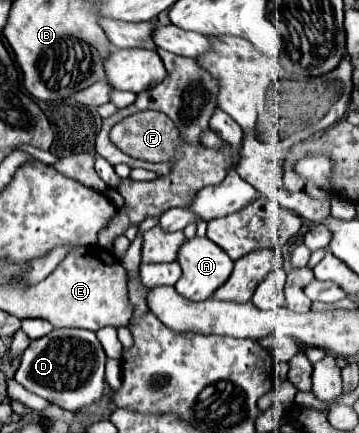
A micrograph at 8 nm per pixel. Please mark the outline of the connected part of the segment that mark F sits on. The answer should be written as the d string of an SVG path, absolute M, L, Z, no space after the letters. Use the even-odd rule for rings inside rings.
M145 110L147 114L133 114L131 118L115 124L111 128L111 142L119 148L125 150L125 154L139 158L139 160L153 160L153 162L171 162L171 174L169 176L161 176L153 182L137 182L131 178L121 180L119 184L119 194L125 198L125 210L119 210L113 220L99 232L99 240L97 244L103 248L113 248L113 242L117 236L121 236L129 226L143 222L149 216L159 216L163 214L167 208L173 206L187 206L191 202L191 198L205 186L217 186L219 182L223 182L227 168L233 166L237 162L237 152L227 146L225 150L215 150L215 148L205 148L201 144L183 144L179 140L179 132L173 126L173 122L159 112L153 110Z

